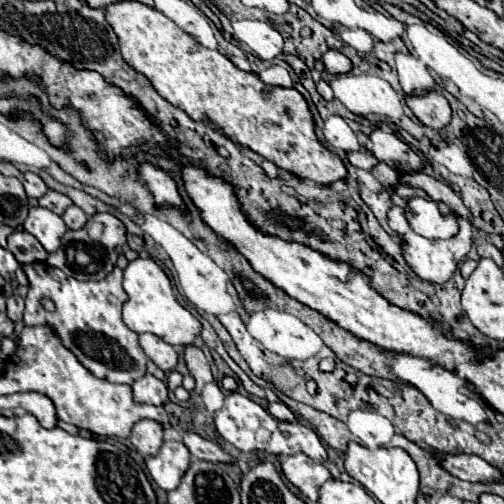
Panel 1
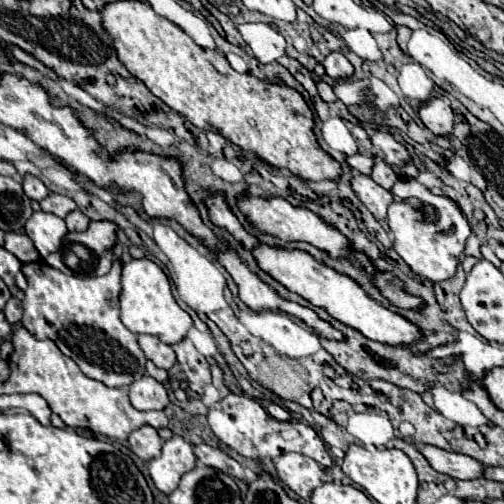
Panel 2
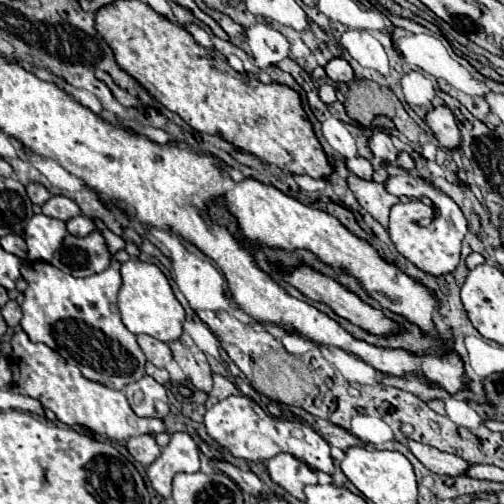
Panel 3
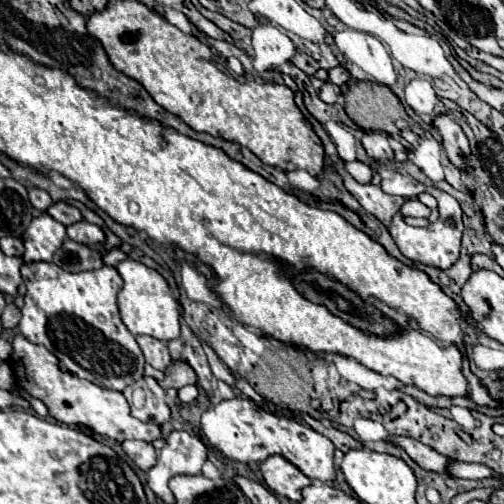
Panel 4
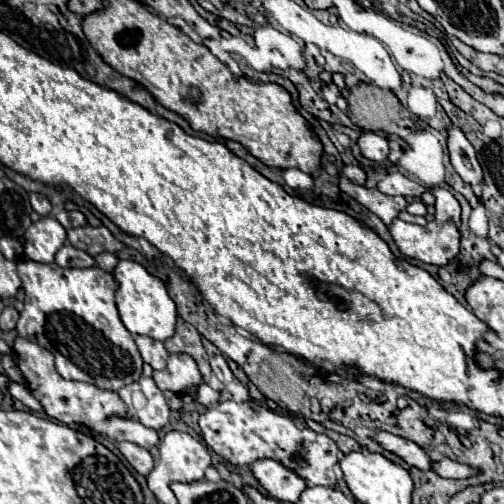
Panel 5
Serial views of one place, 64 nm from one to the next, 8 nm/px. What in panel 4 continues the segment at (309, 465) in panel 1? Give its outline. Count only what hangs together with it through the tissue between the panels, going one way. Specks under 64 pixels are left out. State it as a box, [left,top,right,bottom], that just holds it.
[260,456,312,502]

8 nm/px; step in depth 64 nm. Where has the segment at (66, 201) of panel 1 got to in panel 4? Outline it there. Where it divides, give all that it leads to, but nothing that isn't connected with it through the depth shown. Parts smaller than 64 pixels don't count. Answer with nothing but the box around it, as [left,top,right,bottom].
[48,202,82,226]

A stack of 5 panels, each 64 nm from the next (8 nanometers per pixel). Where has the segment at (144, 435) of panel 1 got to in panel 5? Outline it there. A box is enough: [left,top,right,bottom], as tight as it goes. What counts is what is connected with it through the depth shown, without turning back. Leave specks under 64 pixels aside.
[118,442,154,476]

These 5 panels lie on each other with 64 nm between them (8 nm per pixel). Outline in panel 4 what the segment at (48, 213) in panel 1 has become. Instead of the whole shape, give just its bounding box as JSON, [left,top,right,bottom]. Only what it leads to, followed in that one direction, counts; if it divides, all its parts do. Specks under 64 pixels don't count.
[24,212,66,262]

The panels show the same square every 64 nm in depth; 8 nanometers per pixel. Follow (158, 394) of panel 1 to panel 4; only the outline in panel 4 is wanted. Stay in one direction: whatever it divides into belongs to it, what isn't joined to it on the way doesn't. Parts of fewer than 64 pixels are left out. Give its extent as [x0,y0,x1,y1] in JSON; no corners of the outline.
[122,376,170,426]

